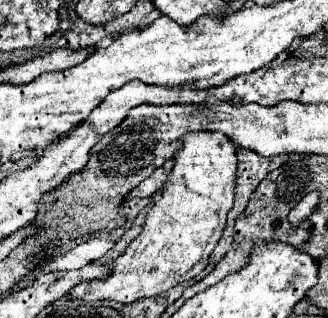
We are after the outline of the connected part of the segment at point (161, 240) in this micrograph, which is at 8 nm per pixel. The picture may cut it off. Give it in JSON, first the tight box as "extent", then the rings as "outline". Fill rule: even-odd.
{"extent":[69,132,237,302],"outline":[[[187,132],[173,156],[173,170],[149,208],[139,236],[113,262],[111,276],[81,282],[69,296],[91,300],[135,302],[157,296],[179,282],[195,278],[209,260],[225,228],[227,212],[235,200],[237,148],[223,132]]]}

